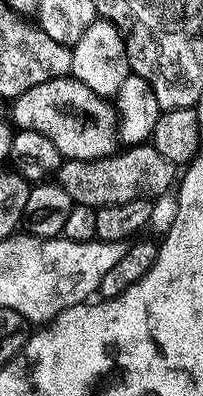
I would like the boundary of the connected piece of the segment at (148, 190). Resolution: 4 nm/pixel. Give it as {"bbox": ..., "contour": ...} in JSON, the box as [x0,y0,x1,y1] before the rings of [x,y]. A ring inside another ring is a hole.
{"bbox":[61,145,177,209],"contour":[[[131,145],[100,159],[64,159],[61,179],[72,204],[98,209],[105,205],[121,205],[134,199],[158,200],[158,195],[172,190],[177,179],[177,167],[165,161],[165,157],[161,157],[155,147]]]}

